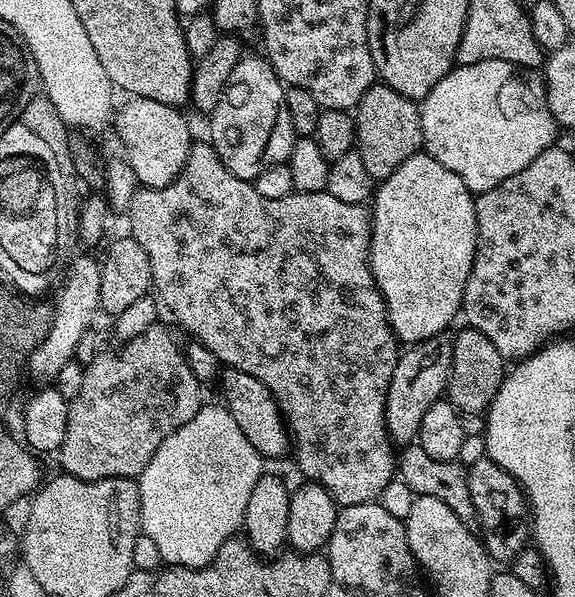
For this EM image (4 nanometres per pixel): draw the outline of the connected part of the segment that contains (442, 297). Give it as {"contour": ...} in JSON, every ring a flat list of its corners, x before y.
{"contour":[[418,153,407,161,403,161,403,165,399,165,399,169,395,173,391,173,391,177,380,180,379,186,376,188,371,200,373,236,369,246,369,268,374,281,377,282,377,288,381,291,385,308,389,313,389,324,393,326,393,333,402,344,412,345,427,341,431,337,442,334,446,330,445,326,456,315,458,318,463,293,467,285,467,277,471,273,471,265,477,252,477,218,475,217,475,205,473,204,474,198,474,192,469,191,467,185,463,185,463,181,455,173,451,173,451,169,439,165,439,161,432,159,428,153]]}

